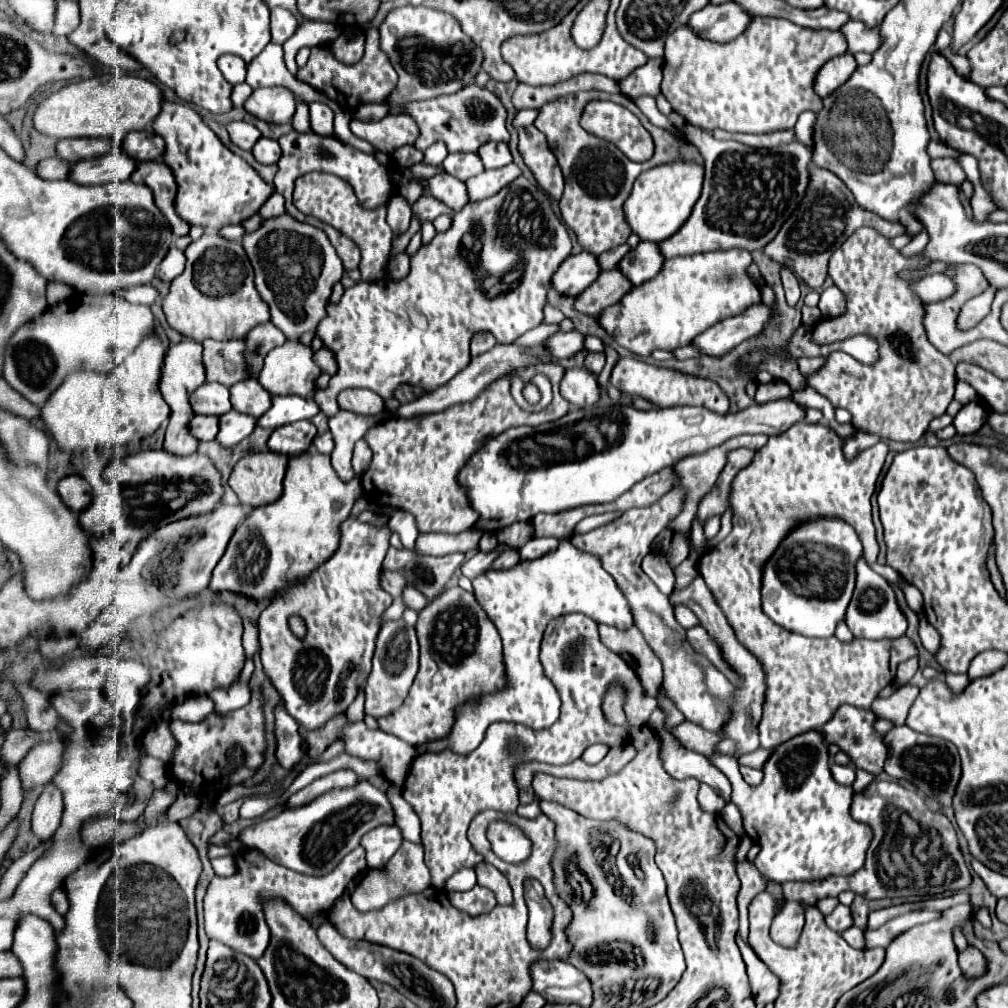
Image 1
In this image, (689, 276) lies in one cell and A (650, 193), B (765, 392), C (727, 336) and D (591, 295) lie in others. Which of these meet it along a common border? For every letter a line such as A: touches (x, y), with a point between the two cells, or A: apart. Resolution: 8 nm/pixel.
A: apart
B: apart
C: touches (723, 319)
D: touches (614, 303)

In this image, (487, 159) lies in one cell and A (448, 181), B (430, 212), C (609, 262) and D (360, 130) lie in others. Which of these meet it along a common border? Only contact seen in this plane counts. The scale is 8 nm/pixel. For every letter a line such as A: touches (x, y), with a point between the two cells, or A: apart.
A: apart
B: apart
C: apart
D: apart

